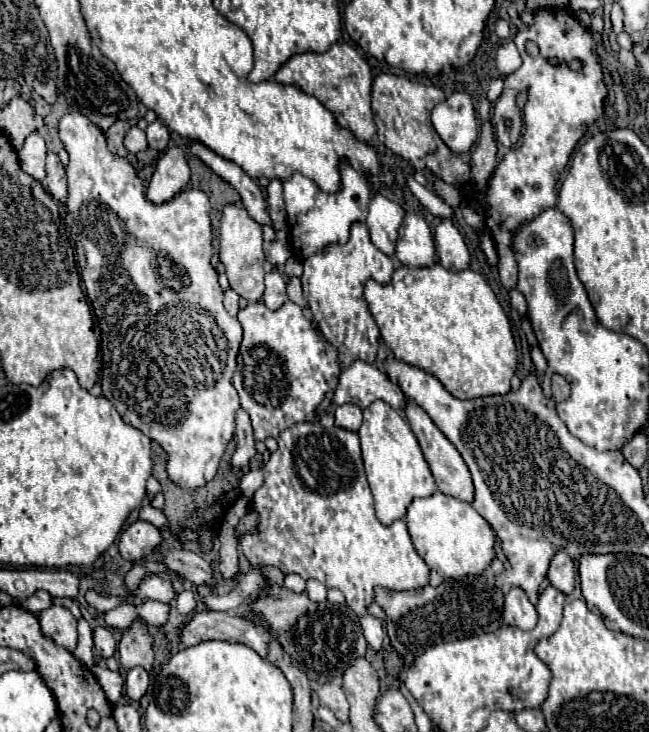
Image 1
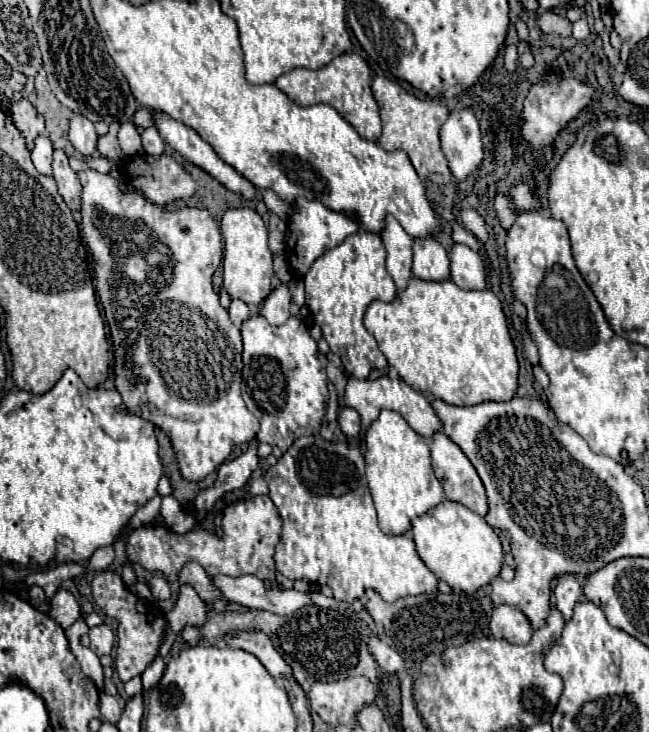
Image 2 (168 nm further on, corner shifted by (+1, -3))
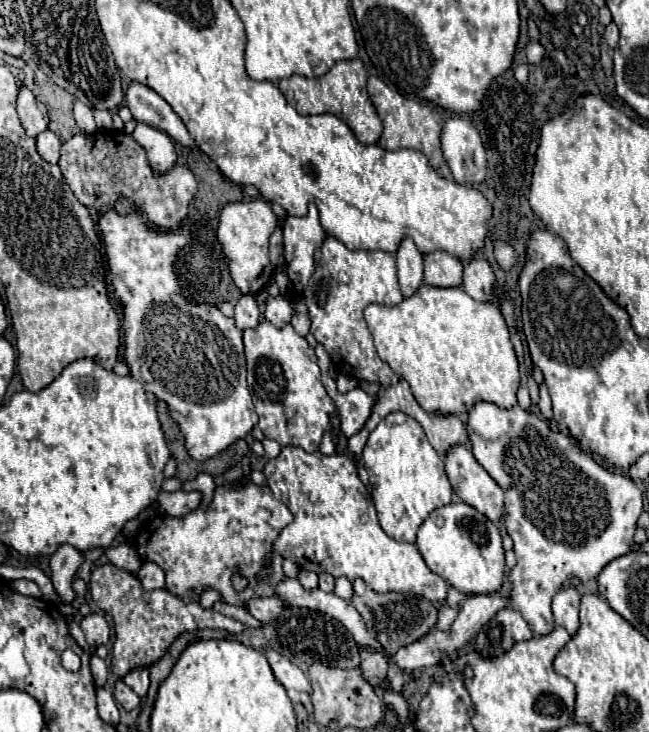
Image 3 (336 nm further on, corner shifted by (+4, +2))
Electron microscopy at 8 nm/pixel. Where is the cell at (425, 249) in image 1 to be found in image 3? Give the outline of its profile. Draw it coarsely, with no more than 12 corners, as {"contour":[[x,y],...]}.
{"contour":[[445,251],[423,257],[425,283],[461,287],[463,263]]}

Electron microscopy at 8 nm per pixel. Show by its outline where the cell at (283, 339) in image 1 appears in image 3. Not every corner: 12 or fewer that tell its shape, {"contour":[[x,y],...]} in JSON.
{"contour":[[265,319],[243,333],[265,439],[317,451],[337,407],[313,347]]}

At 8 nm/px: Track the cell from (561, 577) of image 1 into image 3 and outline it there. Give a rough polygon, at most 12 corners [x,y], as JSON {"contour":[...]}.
{"contour":[[561,589],[553,597],[555,625],[575,635],[579,593]]}

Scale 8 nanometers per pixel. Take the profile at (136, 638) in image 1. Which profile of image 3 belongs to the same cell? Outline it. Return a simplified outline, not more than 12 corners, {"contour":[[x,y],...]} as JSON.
{"contour":[[105,563],[95,605],[113,617],[111,669],[125,677],[167,653],[183,631],[245,631],[167,589],[145,591]]}

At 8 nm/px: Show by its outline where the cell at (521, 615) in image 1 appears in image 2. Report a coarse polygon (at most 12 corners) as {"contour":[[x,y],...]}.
{"contour":[[498,606],[490,618],[494,638],[526,644],[530,620],[514,606]]}

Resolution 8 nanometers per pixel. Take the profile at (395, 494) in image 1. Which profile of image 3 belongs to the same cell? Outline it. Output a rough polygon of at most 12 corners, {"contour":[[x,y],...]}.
{"contour":[[405,413],[379,421],[359,463],[379,523],[415,543],[455,501],[443,457]]}

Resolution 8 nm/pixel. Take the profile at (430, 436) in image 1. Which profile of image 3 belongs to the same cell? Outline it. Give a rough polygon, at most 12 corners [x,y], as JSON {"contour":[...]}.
{"contour":[[453,447],[445,471],[457,497],[493,523],[505,491],[471,449]]}

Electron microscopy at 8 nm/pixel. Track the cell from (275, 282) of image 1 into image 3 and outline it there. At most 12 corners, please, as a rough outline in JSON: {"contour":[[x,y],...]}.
{"contour":[[269,297],[265,319],[275,327],[289,325],[293,307],[283,297]]}

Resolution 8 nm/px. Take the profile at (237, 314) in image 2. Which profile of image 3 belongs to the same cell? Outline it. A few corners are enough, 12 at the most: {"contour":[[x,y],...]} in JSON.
{"contour":[[253,295],[235,305],[241,331],[259,325],[259,307]]}

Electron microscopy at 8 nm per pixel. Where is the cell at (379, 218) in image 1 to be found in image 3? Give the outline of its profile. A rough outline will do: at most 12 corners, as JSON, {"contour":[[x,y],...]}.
{"contour":[[403,239],[395,259],[403,297],[423,285],[423,255]]}

